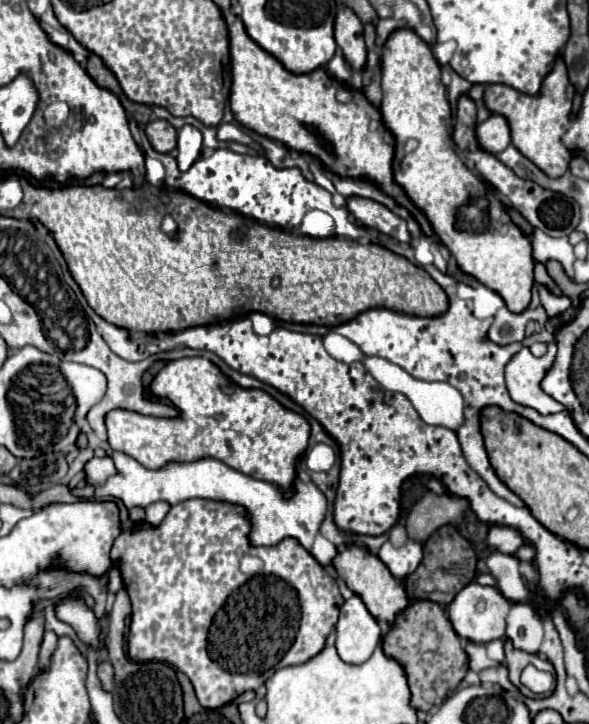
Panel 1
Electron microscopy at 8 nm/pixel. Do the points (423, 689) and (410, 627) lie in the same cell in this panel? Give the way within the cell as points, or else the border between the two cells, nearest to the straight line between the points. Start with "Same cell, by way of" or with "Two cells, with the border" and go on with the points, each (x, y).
Same cell, by way of (413, 668)

